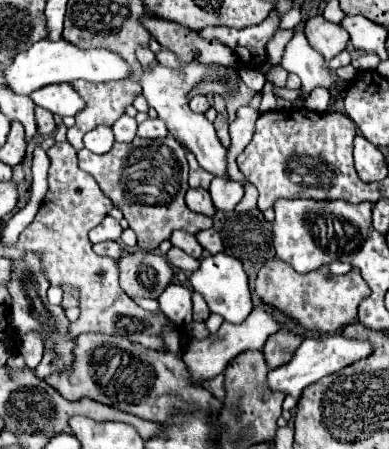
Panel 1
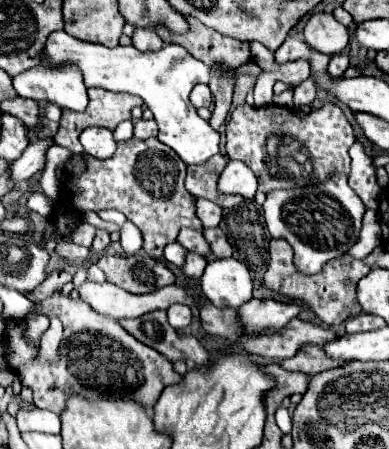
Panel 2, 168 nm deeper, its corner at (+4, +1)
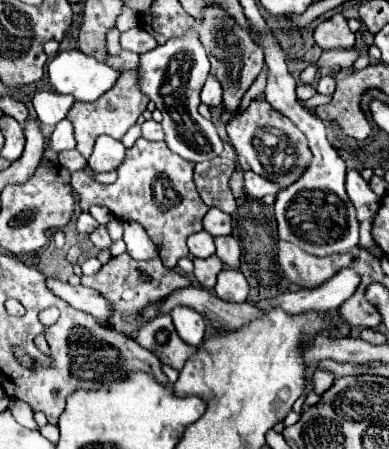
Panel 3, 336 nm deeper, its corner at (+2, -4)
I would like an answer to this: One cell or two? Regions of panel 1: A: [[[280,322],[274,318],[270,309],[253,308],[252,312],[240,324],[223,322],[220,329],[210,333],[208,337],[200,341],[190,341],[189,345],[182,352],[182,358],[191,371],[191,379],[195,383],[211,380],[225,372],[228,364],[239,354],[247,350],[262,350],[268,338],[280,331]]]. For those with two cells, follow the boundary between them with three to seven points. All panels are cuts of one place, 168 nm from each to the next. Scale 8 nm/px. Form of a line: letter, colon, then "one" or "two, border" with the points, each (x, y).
A: one

